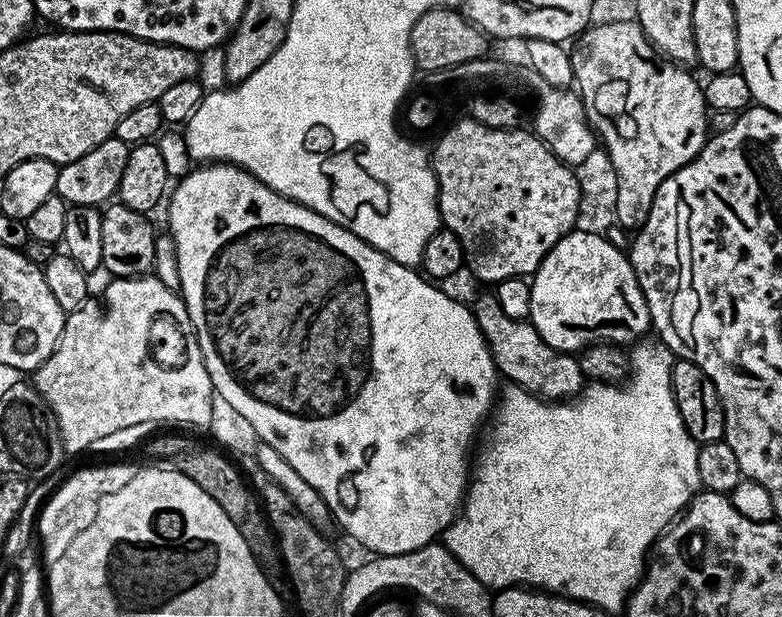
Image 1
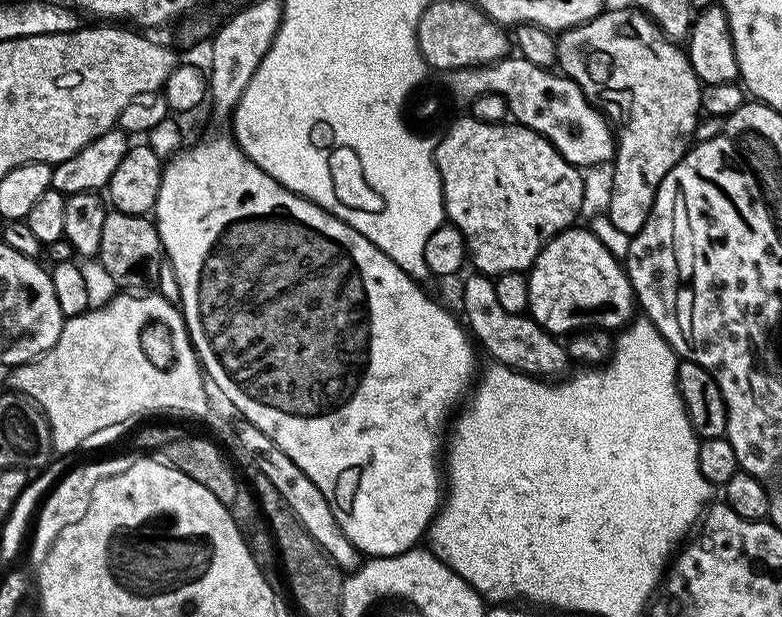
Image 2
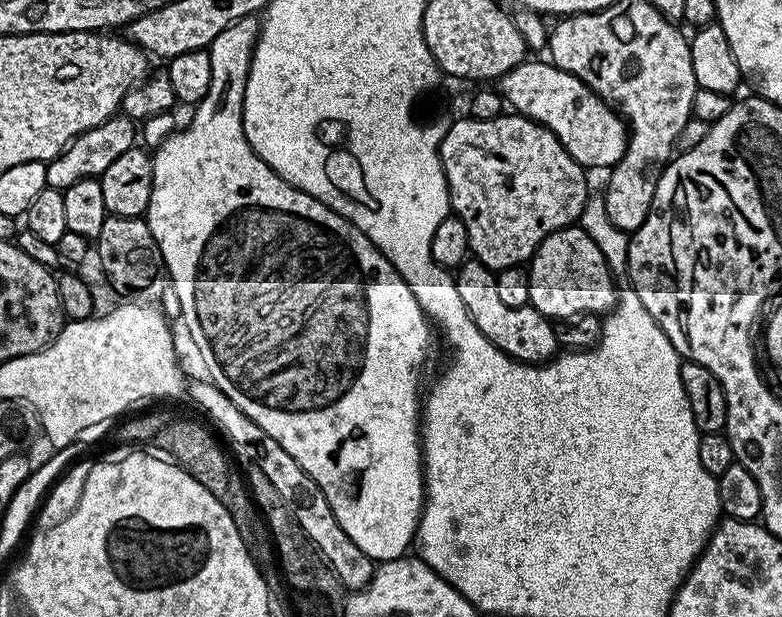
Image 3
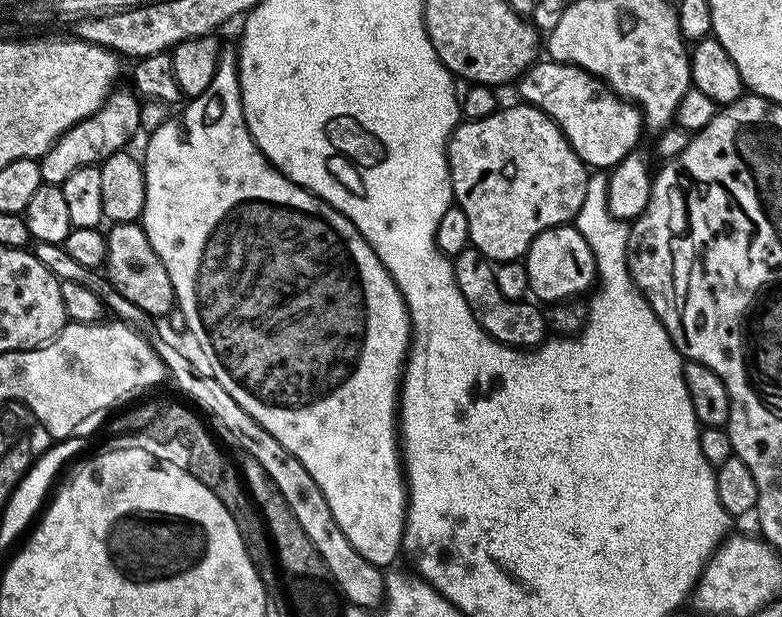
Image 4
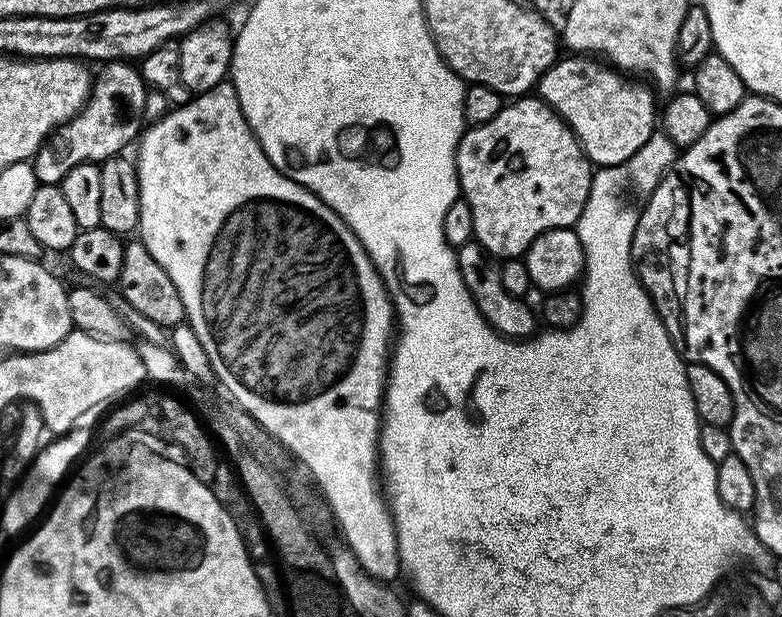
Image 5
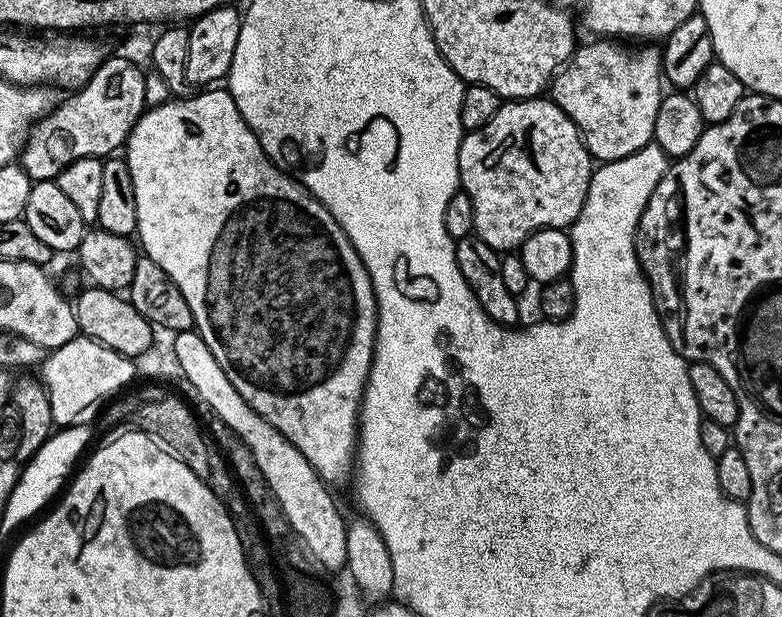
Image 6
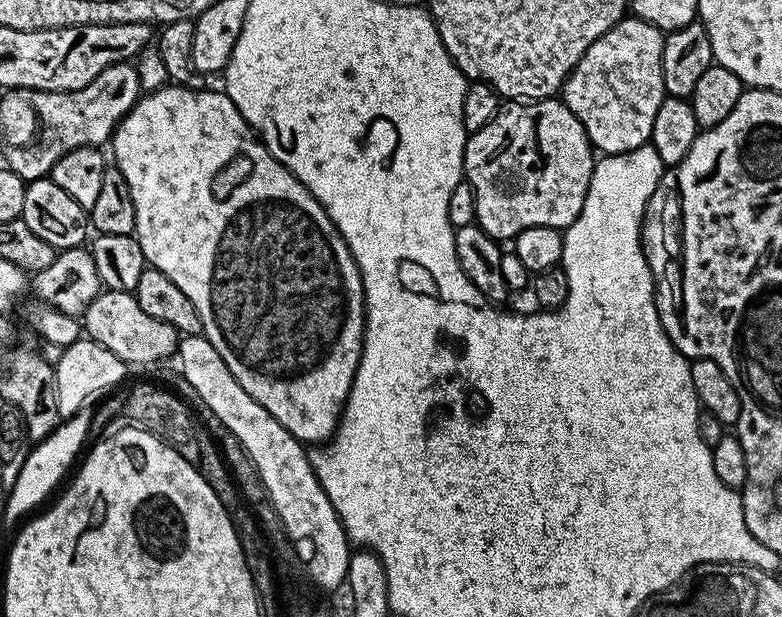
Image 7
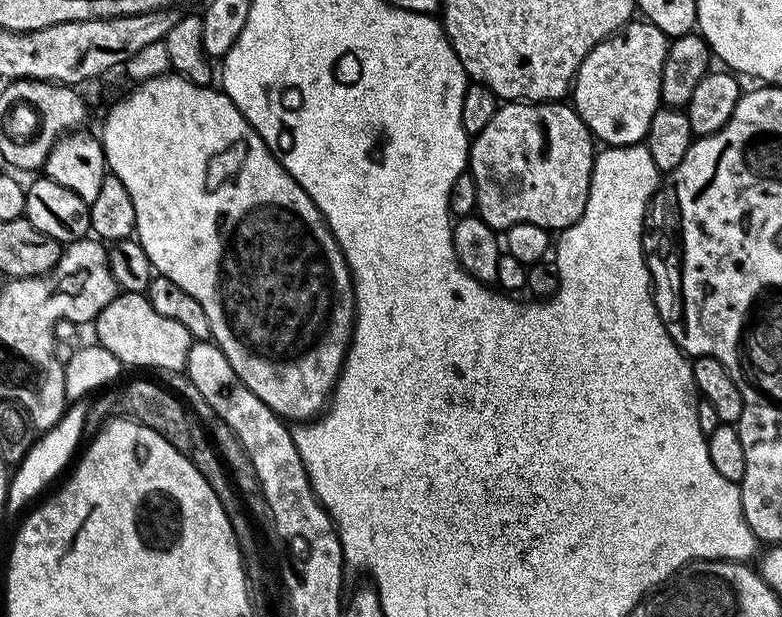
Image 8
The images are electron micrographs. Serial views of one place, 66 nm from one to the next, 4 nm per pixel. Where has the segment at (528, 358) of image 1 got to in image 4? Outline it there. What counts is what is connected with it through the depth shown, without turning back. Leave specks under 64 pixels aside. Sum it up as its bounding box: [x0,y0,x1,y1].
[452,246,546,350]

